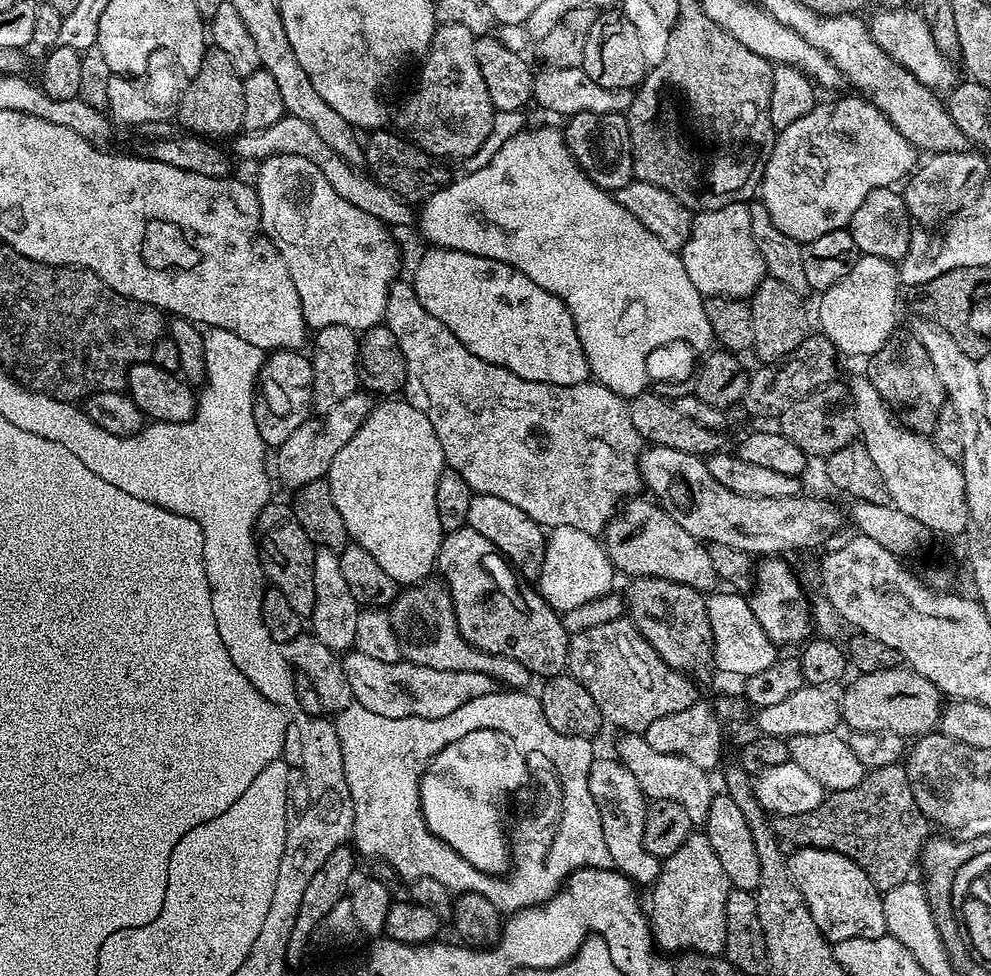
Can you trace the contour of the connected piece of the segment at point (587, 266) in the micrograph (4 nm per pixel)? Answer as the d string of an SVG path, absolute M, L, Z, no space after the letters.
M532 128L517 133L516 136L510 138L498 154L494 155L490 164L475 170L473 173L461 175L461 180L453 182L449 188L440 188L428 201L424 204L424 209L418 212L418 224L420 220L420 232L429 241L427 242L434 248L453 248L459 252L466 254L474 254L482 258L490 258L502 262L506 266L510 266L514 270L518 270L522 274L526 274L526 278L530 278L530 282L534 282L538 286L542 286L542 290L546 290L550 294L554 294L559 300L563 300L564 304L570 310L570 314L574 318L574 326L578 330L578 338L582 342L582 350L588 359L588 370L591 379L595 383L606 386L614 394L631 398L640 395L645 391L646 385L649 383L646 370L647 355L652 350L657 350L664 343L678 342L691 344L696 350L708 350L713 347L712 331L710 330L710 322L706 319L706 310L704 309L704 297L700 295L700 291L694 286L694 282L690 282L689 276L686 274L686 266L682 266L679 255L671 252L666 246L662 246L662 242L654 234L650 234L650 230L646 230L646 226L642 226L640 222L632 214L630 210L626 210L616 200L615 195L609 189L599 188L599 186L586 175L583 170L576 164L572 152L566 146L563 131L557 128Z

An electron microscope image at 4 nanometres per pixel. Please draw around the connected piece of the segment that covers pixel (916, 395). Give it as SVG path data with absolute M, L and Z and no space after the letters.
M915 335L899 336L888 340L886 346L882 346L882 350L870 357L867 361L866 375L868 381L878 390L880 397L898 409L900 423L928 434L938 422L938 414L946 403L944 387L942 382L938 382L938 374L934 374L934 366Z

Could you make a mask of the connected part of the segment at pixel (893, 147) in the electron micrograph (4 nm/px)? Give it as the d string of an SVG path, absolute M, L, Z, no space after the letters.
M851 95L829 104L817 103L810 114L779 129L776 145L758 185L759 199L770 214L770 222L801 246L814 242L814 238L822 238L822 234L830 234L830 230L847 228L854 210L862 206L870 190L899 185L918 164L917 149L895 129L886 115L863 95Z

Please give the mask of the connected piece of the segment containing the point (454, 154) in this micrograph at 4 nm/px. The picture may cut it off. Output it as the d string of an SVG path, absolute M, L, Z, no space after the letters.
M441 23L419 65L420 85L416 93L394 116L395 127L427 156L440 162L463 162L481 148L490 134L494 109L474 58L476 38L466 26Z

